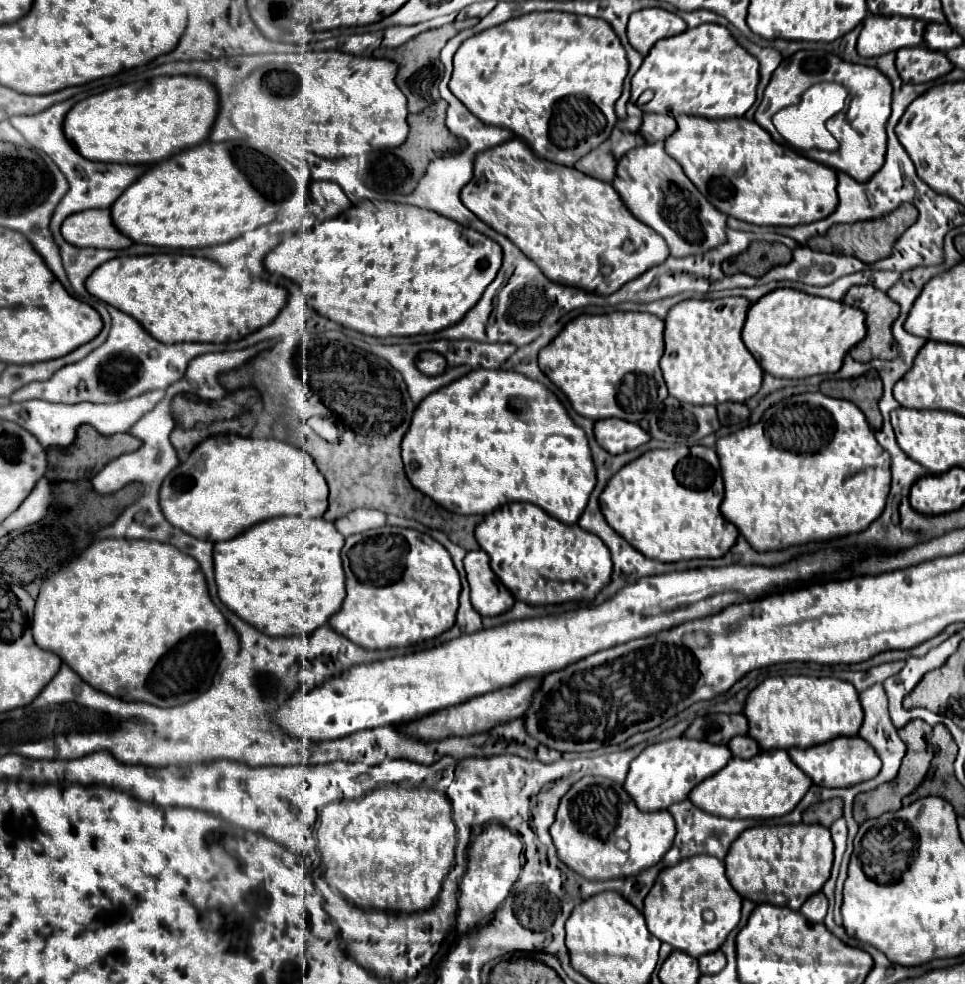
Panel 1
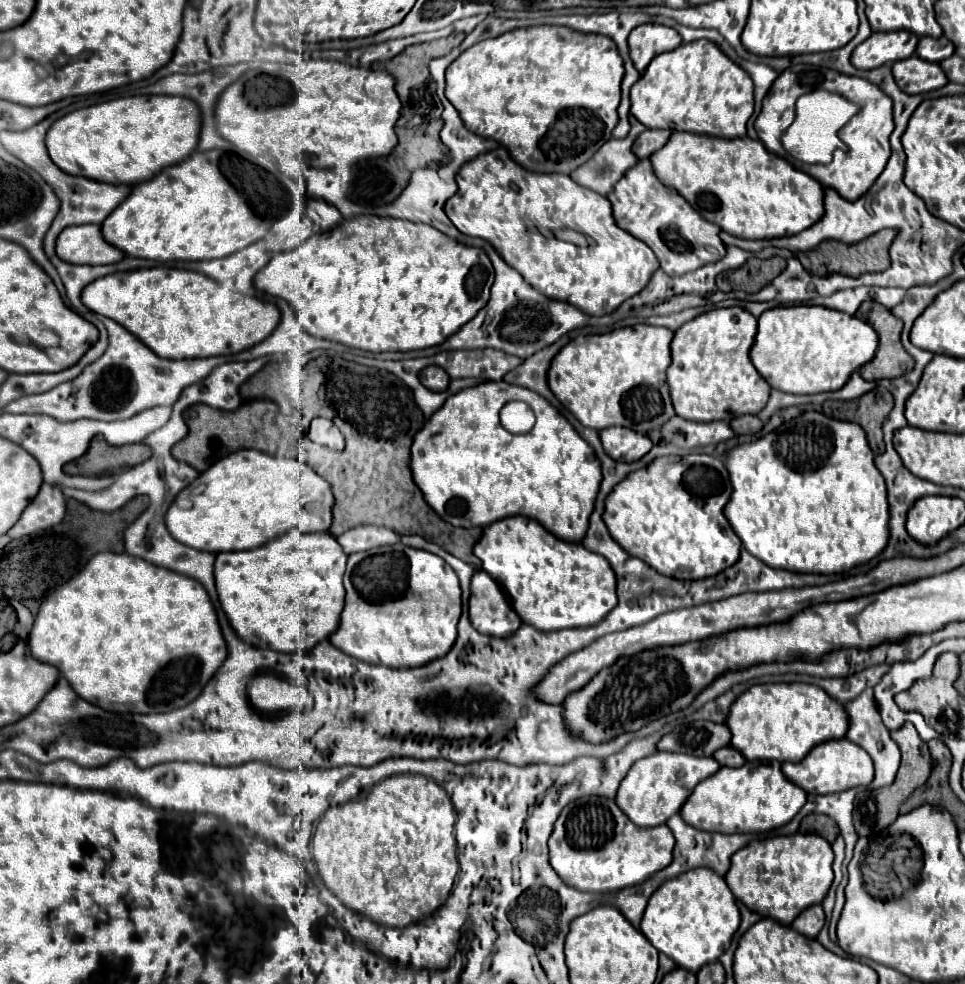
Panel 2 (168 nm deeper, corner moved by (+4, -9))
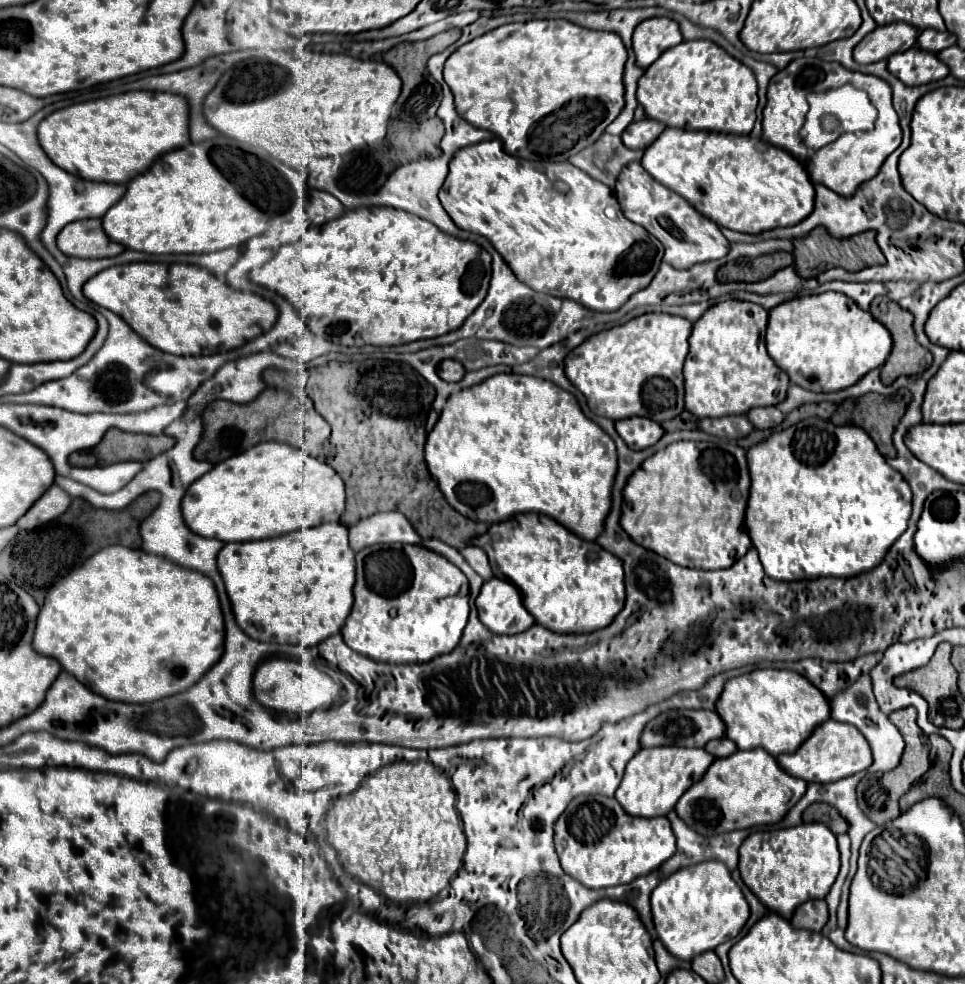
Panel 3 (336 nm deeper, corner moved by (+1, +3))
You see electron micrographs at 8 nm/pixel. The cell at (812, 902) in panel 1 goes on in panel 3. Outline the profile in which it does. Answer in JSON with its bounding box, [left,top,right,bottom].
[792,900,828,932]

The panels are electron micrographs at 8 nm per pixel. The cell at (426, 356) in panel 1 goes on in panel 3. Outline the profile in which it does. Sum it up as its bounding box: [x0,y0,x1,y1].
[438,360,466,382]

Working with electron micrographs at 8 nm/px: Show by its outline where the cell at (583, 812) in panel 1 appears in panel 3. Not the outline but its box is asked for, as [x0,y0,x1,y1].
[554,796,676,890]

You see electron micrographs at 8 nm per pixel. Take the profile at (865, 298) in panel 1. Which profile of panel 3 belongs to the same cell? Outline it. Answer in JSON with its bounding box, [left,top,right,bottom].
[872,296,932,386]

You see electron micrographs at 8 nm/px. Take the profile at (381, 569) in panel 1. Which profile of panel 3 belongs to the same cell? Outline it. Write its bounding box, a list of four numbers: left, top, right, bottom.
[342,544,470,662]

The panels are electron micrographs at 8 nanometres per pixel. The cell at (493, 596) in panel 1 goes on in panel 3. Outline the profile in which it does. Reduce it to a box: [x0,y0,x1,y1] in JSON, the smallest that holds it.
[476,578,534,636]

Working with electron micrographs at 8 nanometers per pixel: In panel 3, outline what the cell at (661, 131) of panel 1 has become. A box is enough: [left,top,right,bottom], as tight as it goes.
[622,118,666,150]

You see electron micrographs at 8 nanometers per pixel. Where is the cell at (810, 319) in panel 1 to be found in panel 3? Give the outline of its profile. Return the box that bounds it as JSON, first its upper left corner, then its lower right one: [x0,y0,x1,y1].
[766,292,892,392]

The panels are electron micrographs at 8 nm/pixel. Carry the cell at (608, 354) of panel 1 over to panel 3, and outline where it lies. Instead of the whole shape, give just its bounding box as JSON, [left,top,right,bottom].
[566,314,692,422]

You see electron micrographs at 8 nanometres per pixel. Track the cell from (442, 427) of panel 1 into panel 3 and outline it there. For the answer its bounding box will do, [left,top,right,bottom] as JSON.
[426,374,618,540]

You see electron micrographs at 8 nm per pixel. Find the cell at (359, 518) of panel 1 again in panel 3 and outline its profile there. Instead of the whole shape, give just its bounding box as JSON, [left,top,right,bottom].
[350,512,422,552]

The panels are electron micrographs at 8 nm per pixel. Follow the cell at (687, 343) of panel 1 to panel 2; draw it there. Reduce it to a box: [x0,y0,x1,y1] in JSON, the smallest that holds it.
[667,306,771,422]

